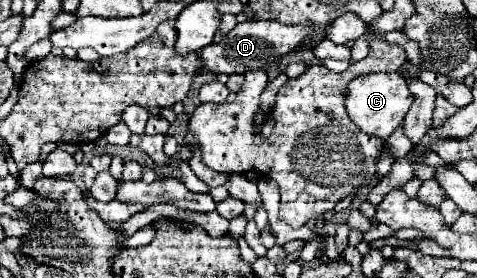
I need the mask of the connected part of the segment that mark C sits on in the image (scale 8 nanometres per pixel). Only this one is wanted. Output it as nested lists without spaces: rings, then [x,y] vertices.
[[[372,73],[372,75],[360,75],[354,81],[350,81],[346,89],[346,111],[350,119],[360,127],[362,133],[374,135],[382,141],[386,141],[404,121],[404,115],[408,113],[410,105],[414,103],[414,95],[408,91],[406,79],[402,73]]]

